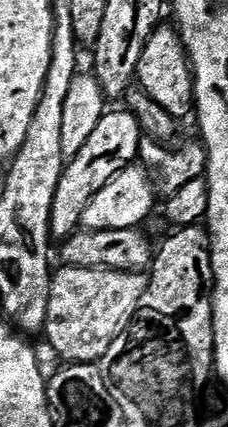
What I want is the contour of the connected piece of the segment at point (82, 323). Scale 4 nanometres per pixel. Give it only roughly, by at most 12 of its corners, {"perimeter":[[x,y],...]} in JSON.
{"perimeter":[[55,270],[44,338],[92,363],[129,327],[138,272]]}

